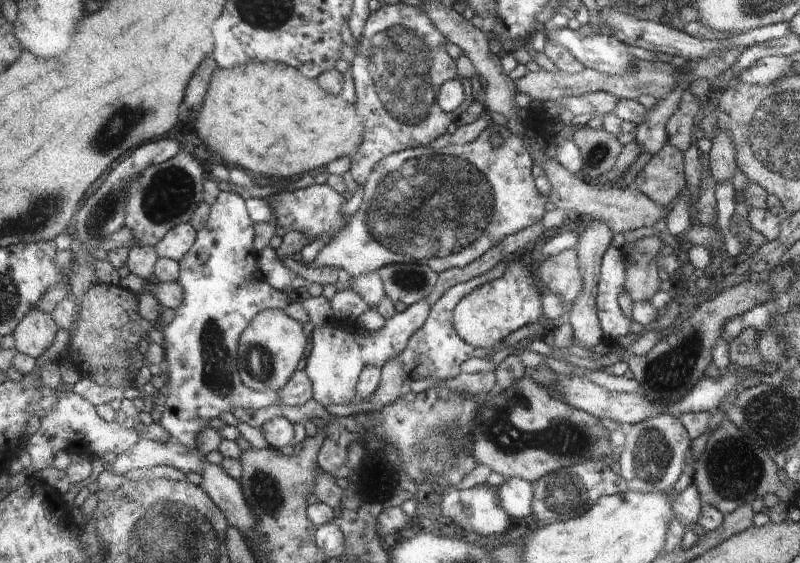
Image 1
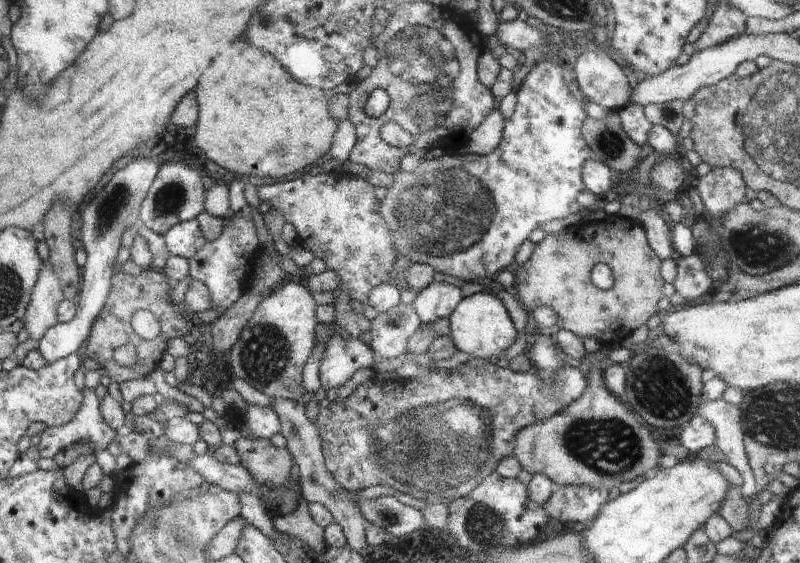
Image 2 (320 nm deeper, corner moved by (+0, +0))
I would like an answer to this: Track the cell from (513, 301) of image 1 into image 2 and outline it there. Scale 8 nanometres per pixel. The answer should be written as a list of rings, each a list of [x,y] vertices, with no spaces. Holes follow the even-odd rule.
[[[475,293],[469,297],[465,297],[457,304],[452,314],[449,316],[451,338],[455,344],[455,348],[470,354],[471,357],[488,360],[492,356],[502,354],[504,350],[508,350],[516,336],[514,324],[504,308],[504,304],[494,295]]]

